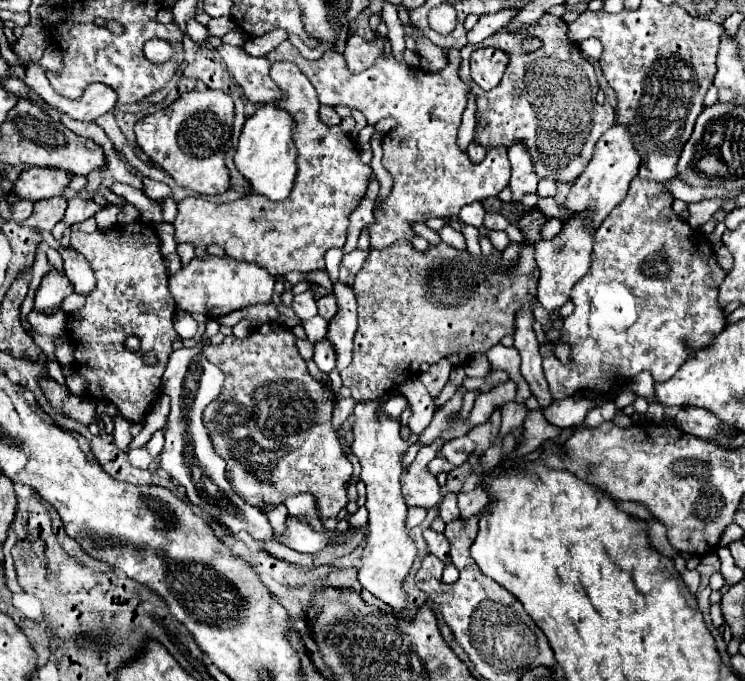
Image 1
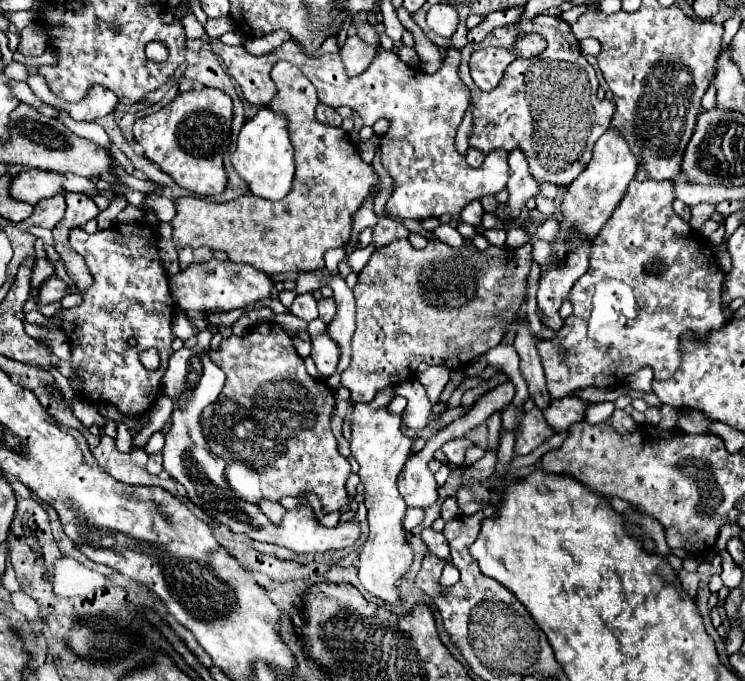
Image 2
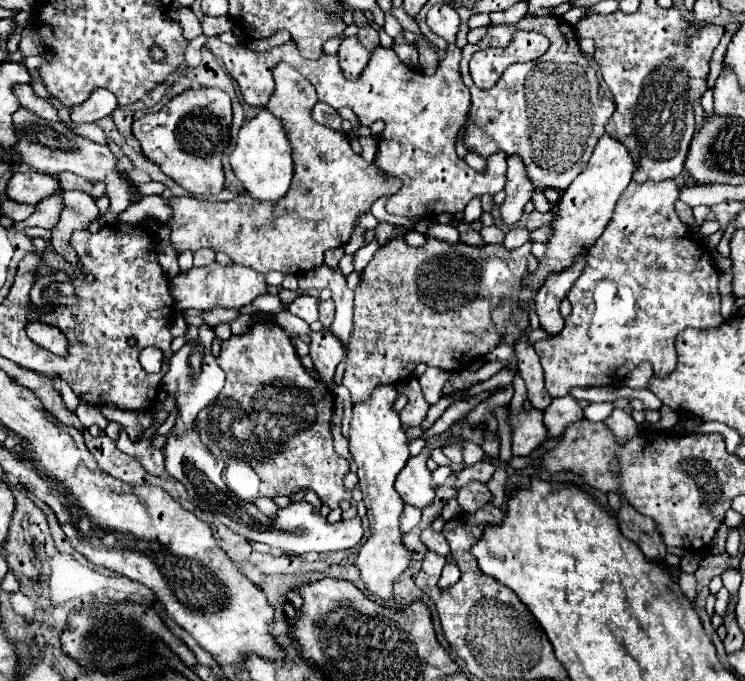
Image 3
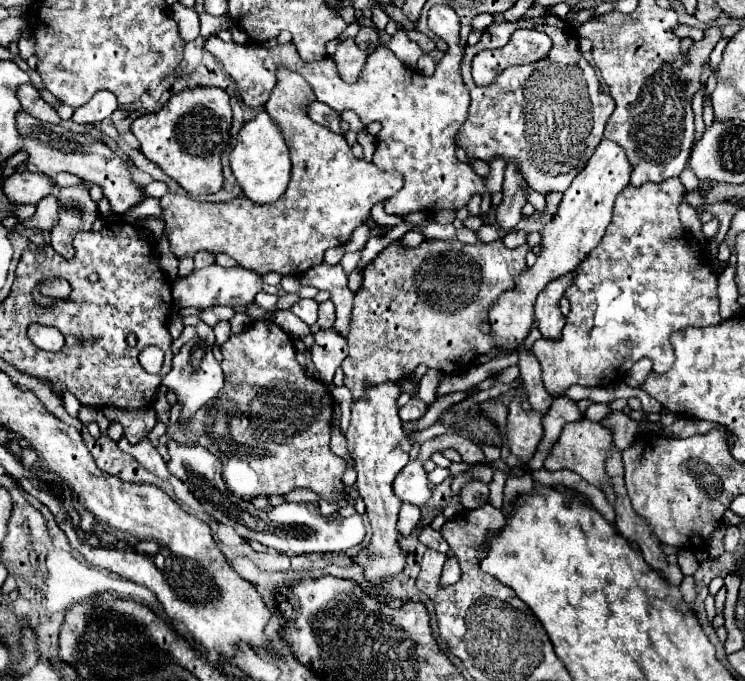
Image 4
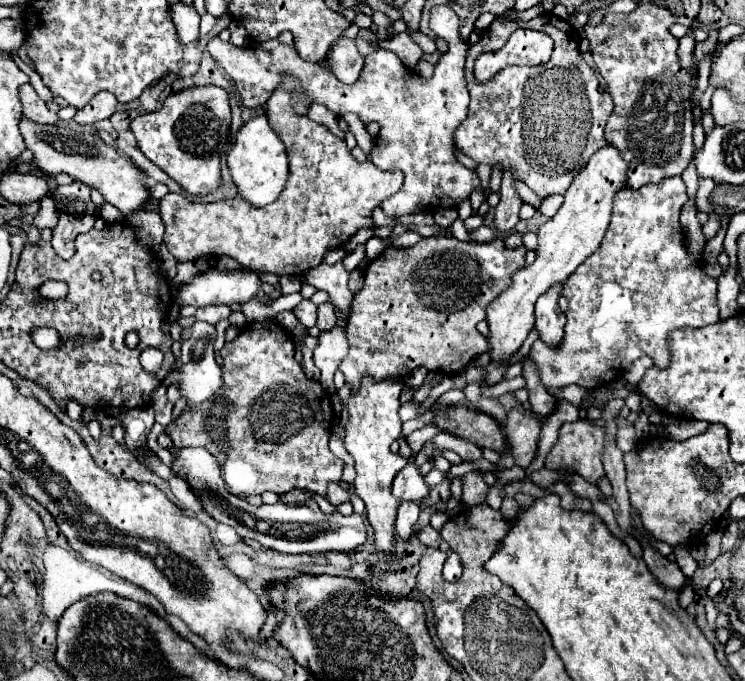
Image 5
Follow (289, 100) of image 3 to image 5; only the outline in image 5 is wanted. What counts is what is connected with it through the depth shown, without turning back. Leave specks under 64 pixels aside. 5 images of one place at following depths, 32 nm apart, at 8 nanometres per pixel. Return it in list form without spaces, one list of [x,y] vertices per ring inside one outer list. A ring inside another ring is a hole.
[[[284,78],[284,82],[268,100],[266,112],[264,112],[268,116],[268,122],[272,124],[272,130],[280,136],[288,152],[290,176],[288,176],[288,184],[284,192],[278,196],[276,202],[264,208],[254,208],[246,204],[246,200],[240,200],[240,196],[232,200],[210,202],[210,204],[192,202],[180,194],[166,194],[160,200],[160,216],[166,226],[164,244],[178,262],[188,262],[188,260],[194,262],[200,256],[212,256],[212,258],[230,256],[238,264],[250,270],[272,272],[276,276],[302,276],[302,272],[316,268],[330,248],[344,246],[362,226],[372,228],[374,226],[372,210],[380,206],[382,200],[398,192],[404,180],[400,170],[380,170],[370,160],[364,164],[358,164],[352,158],[350,150],[346,148],[344,140],[334,136],[326,126],[312,122],[306,116],[294,114],[290,106],[290,98],[296,86],[298,86],[296,80]]]

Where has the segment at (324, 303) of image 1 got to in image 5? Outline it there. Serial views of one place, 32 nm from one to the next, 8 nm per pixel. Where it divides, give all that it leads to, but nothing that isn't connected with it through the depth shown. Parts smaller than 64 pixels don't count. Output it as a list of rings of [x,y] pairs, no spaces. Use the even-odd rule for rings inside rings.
[[[330,302],[318,306],[318,324],[316,324],[316,326],[320,328],[320,332],[328,332],[328,330],[332,330],[332,328],[336,326],[334,308],[332,308]]]

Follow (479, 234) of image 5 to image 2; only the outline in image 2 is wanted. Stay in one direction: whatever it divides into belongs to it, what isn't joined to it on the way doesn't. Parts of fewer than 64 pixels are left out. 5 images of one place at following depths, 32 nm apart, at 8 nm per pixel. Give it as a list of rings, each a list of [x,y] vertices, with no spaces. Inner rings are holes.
[[[488,228],[488,230],[484,230],[484,238],[490,242],[490,244],[494,244],[494,246],[506,246],[506,232],[504,230],[500,230],[500,228]]]

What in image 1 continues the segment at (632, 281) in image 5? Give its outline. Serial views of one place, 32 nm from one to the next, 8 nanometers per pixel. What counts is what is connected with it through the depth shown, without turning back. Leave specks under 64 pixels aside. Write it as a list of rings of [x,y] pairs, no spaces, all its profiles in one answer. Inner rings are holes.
[[[636,176],[626,198],[610,212],[594,234],[592,266],[572,288],[570,300],[574,302],[574,312],[564,318],[564,326],[560,330],[560,342],[572,348],[570,364],[560,364],[552,352],[554,342],[540,344],[544,374],[552,398],[562,400],[588,388],[616,392],[642,370],[650,370],[656,382],[670,380],[680,364],[684,364],[684,356],[690,352],[686,344],[704,348],[712,342],[716,332],[726,326],[724,310],[716,304],[716,292],[720,282],[726,278],[726,272],[718,266],[710,242],[695,234],[688,222],[674,212],[673,202],[674,196],[664,182],[652,182]]]

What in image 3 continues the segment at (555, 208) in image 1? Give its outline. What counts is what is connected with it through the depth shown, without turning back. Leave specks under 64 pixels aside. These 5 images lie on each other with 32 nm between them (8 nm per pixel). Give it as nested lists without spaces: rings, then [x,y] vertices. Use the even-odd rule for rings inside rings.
[[[534,192],[531,197],[531,200],[534,202],[535,209],[542,213],[550,213],[553,212],[552,205],[548,202],[544,194],[539,192]]]

